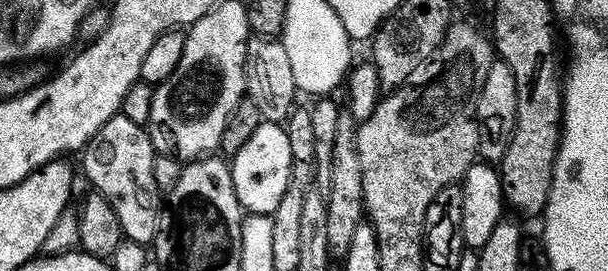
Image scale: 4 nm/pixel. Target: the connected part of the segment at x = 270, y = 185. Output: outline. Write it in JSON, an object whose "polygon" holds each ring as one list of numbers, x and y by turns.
{"polygon":[[260,123,257,129,253,129,253,137,249,137,249,141,245,141,245,145,241,145,239,152,230,160,229,166,233,189,244,212,271,216,277,205,281,205,285,185,289,185,291,150,286,130,277,123]]}

